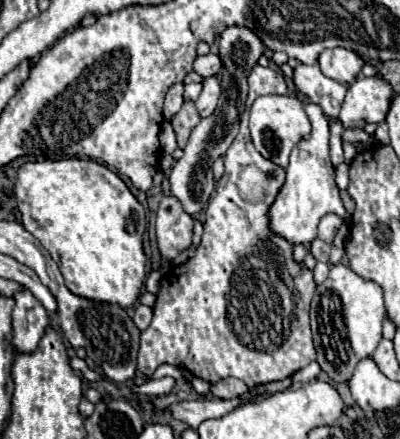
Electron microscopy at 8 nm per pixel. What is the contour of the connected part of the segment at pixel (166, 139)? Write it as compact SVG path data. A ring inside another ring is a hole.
M166 120L162 124L162 132L160 132L160 144L162 144L162 150L172 154L176 150L176 134L172 130L172 124Z

